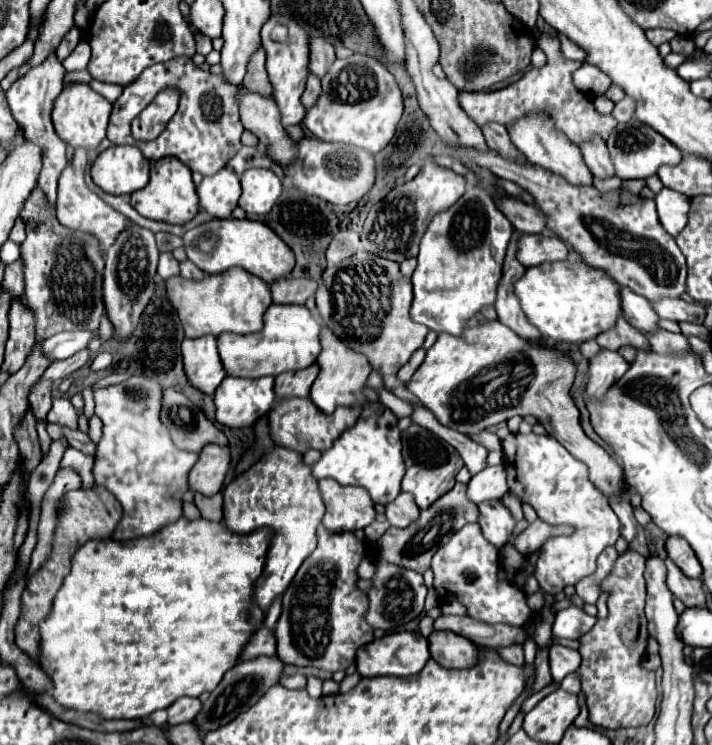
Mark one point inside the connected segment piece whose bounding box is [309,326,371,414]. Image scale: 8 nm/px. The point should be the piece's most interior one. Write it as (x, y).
(343, 374)

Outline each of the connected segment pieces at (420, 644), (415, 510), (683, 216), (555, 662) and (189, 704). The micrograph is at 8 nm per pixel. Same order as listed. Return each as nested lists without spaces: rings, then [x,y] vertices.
[[[397,632],[397,634],[385,634],[379,640],[373,640],[365,644],[361,650],[357,650],[357,672],[363,678],[375,678],[375,676],[413,676],[423,670],[425,662],[429,660],[429,648],[427,638],[423,638],[419,632]]]
[[[401,492],[393,502],[389,502],[387,506],[387,520],[391,526],[397,526],[397,528],[405,528],[409,526],[411,522],[415,522],[419,518],[419,506],[415,506],[413,502],[413,496],[407,494],[407,492]]]
[[[663,188],[657,196],[657,212],[663,228],[671,234],[677,236],[685,224],[687,224],[687,212],[689,212],[689,198],[683,196],[681,192],[673,192],[669,188]]]
[[[553,644],[549,650],[549,666],[551,666],[551,676],[555,682],[561,682],[567,674],[575,672],[581,664],[581,656],[577,650],[565,648],[561,644]]]
[[[183,696],[179,698],[177,702],[173,702],[169,708],[167,708],[167,722],[169,724],[183,724],[183,722],[191,722],[199,710],[201,710],[201,700],[199,698],[189,698],[189,696]]]

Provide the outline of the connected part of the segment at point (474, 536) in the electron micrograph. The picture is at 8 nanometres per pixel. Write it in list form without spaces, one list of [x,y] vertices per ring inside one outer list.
[[[465,524],[457,530],[447,544],[443,544],[435,556],[431,570],[435,574],[435,590],[443,600],[457,600],[469,608],[469,616],[487,624],[507,622],[513,626],[523,626],[531,622],[533,612],[525,602],[525,594],[517,590],[511,582],[501,582],[497,578],[499,570],[499,548],[489,544],[479,524]]]

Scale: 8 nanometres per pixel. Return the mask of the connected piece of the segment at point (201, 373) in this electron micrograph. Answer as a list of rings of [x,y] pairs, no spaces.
[[[201,336],[201,338],[185,338],[181,342],[183,366],[189,382],[203,394],[213,394],[221,380],[227,376],[225,368],[219,360],[217,352],[217,338],[215,336]]]

